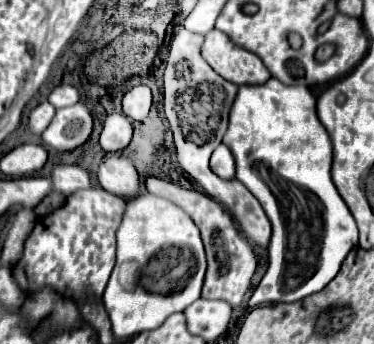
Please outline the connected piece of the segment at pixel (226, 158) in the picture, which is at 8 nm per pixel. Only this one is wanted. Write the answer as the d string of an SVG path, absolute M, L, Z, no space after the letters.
M219 145L211 155L211 171L221 179L235 179L235 159L225 145Z

